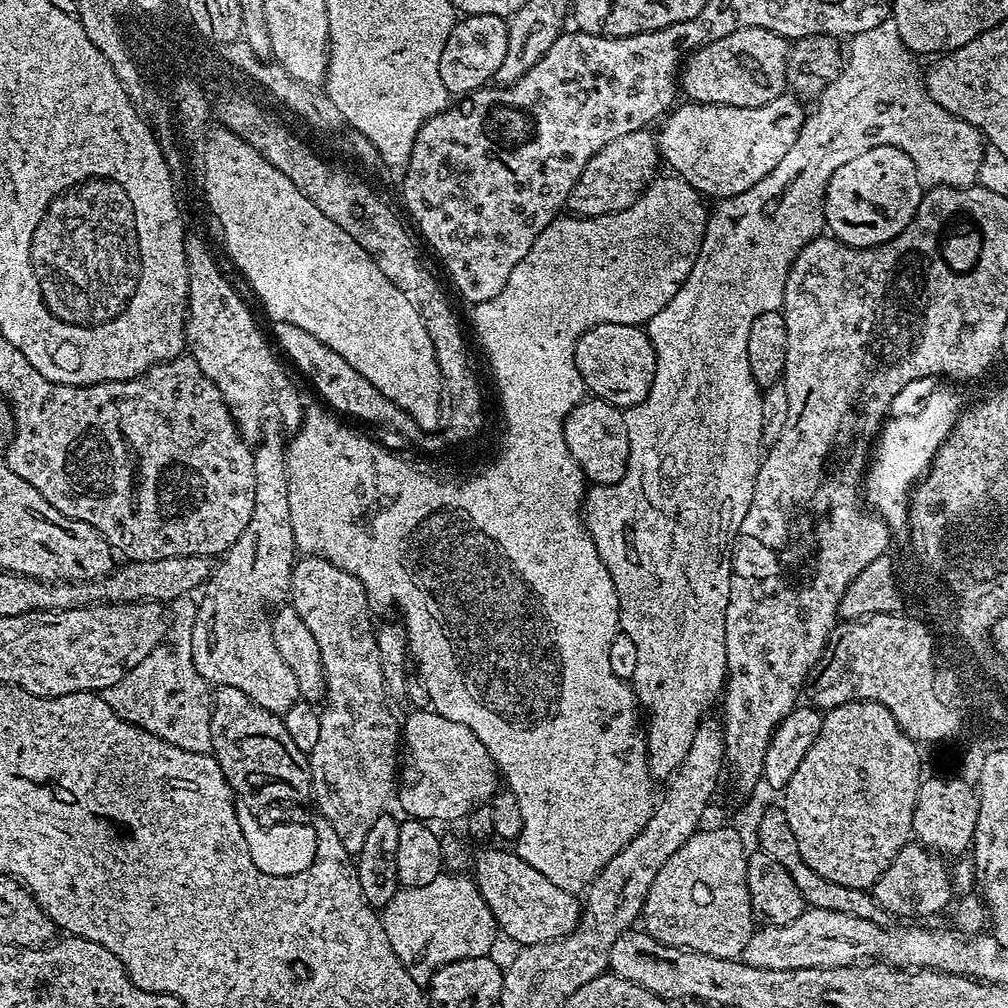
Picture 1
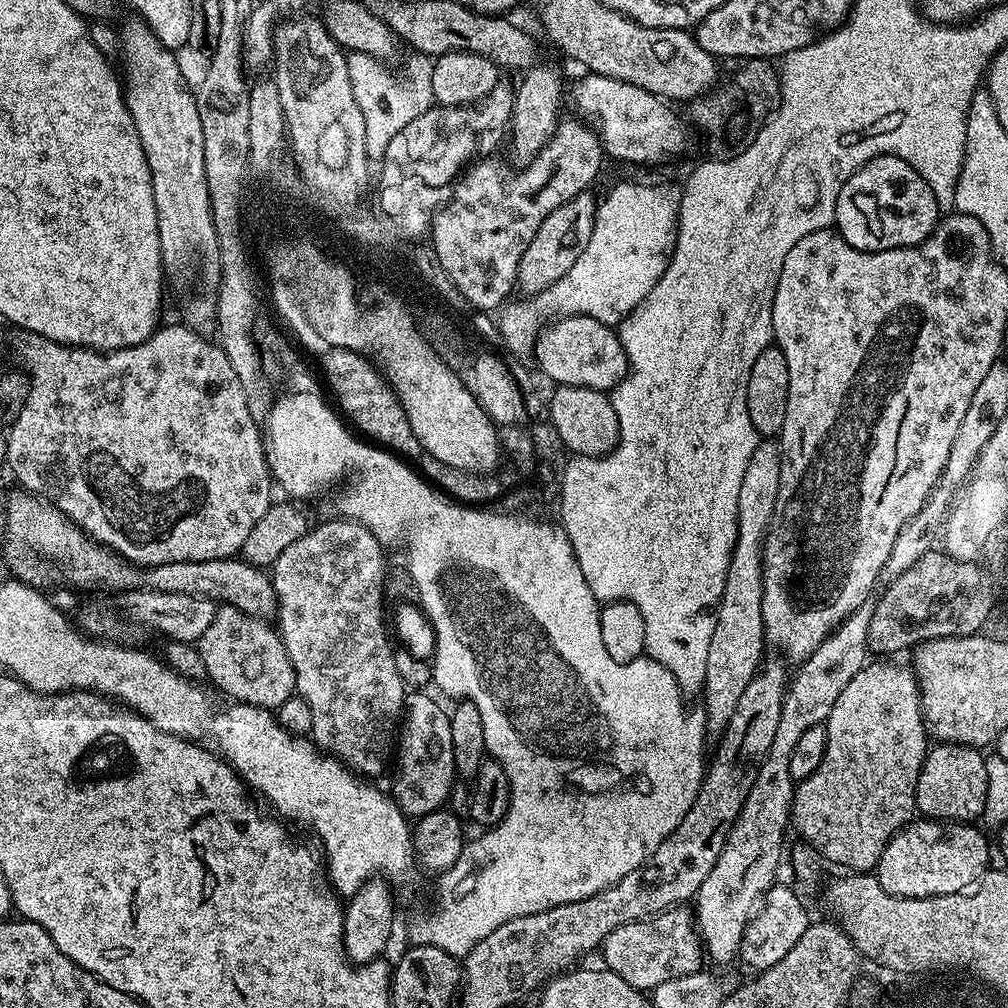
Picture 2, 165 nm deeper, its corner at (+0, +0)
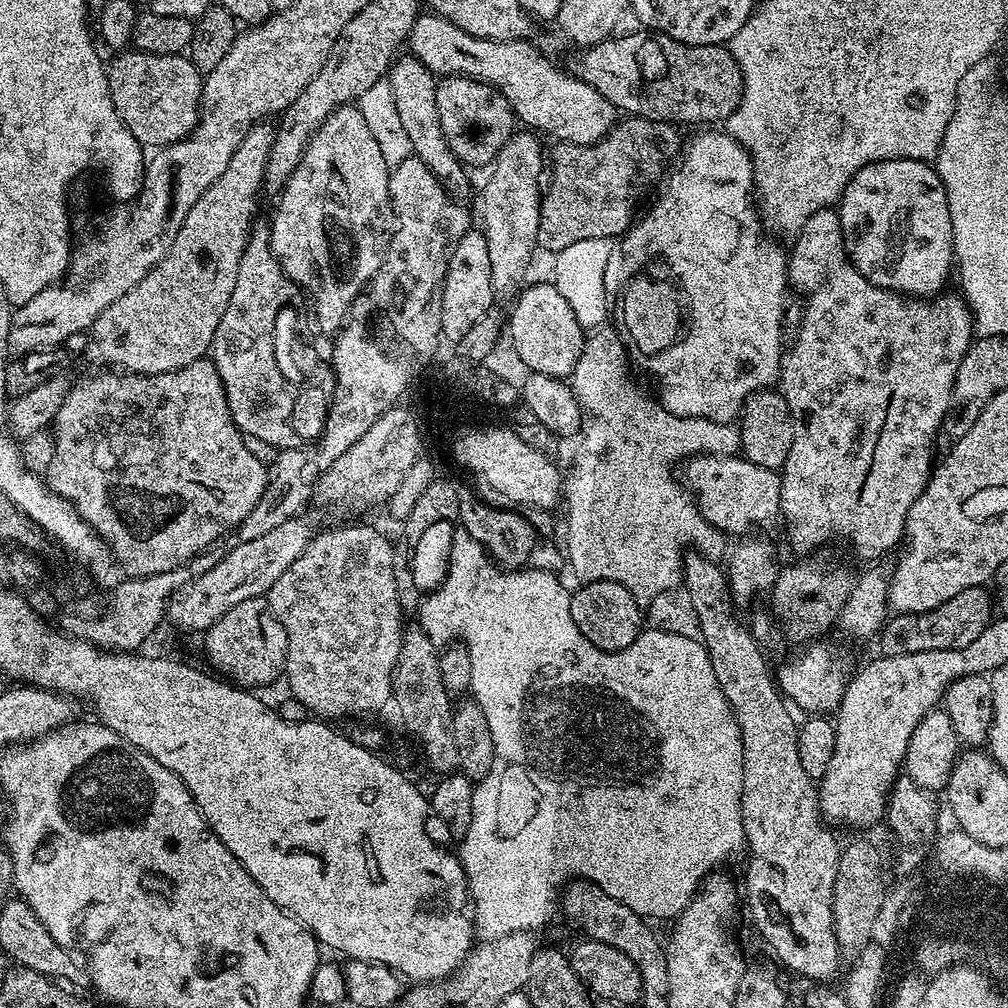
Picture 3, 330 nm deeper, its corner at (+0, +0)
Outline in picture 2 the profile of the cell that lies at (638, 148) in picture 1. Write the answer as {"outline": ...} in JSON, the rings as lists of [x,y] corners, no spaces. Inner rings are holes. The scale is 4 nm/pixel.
{"outline":[[[588,190],[579,192],[574,198],[562,202],[558,210],[550,210],[550,214],[546,214],[542,226],[538,226],[538,234],[530,238],[530,246],[526,246],[518,262],[516,283],[519,291],[524,291],[521,293],[545,292],[558,278],[562,278],[562,274],[566,274],[566,270],[570,270],[570,266],[574,266],[578,254],[586,250],[586,242],[590,242],[590,234],[594,230],[598,203],[592,194]]]}

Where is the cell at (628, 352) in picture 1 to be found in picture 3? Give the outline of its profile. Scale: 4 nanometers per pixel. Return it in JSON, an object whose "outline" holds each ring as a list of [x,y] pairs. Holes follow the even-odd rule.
{"outline":[[[552,282],[532,284],[517,298],[512,317],[506,320],[506,332],[512,335],[508,335],[510,343],[522,361],[526,362],[530,372],[557,378],[571,377],[586,339],[585,325],[578,322],[570,302],[558,294]]]}

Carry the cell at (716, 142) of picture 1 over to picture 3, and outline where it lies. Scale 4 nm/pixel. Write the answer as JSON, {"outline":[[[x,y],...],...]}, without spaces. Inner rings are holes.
{"outline":[[[422,14],[414,22],[412,33],[408,35],[406,44],[409,49],[412,47],[411,55],[422,66],[428,68],[436,78],[469,76],[471,80],[483,80],[485,84],[491,84],[508,99],[508,104],[519,123],[521,120],[522,123],[529,124],[527,126],[529,129],[553,136],[553,141],[565,144],[596,144],[617,123],[617,108],[606,98],[602,98],[602,94],[598,94],[594,86],[582,82],[567,71],[559,72],[528,40],[474,38],[474,34],[466,34],[466,30],[454,26],[454,22],[450,22],[444,16]]]}

